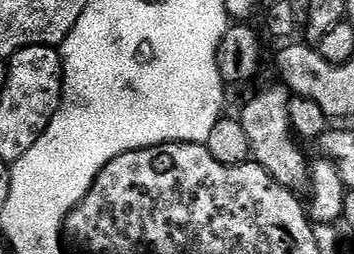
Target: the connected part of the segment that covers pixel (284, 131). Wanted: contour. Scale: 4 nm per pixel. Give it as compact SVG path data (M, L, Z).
M284 86L277 88L265 88L258 96L253 96L245 104L245 109L239 113L239 119L250 142L250 157L275 182L279 182L284 188L301 190L311 180L311 160L305 157L305 152L300 148L298 137L293 130L291 114L289 113L289 101L291 93Z

